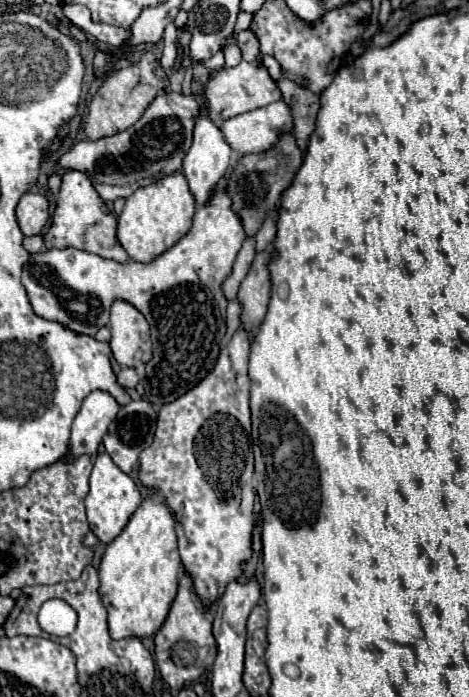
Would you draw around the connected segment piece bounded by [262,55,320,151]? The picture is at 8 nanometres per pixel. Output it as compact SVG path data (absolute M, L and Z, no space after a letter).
M264 55L262 63L268 69L271 77L276 80L278 87L282 89L284 101L292 105L296 141L298 141L298 147L302 151L306 151L308 139L314 133L316 115L320 109L320 95L312 93L308 87L298 87L294 81L283 77L281 67L274 57Z

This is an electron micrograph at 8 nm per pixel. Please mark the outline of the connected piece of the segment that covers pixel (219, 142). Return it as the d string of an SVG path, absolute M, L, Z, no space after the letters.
M202 105L202 111L198 113L196 123L194 123L194 141L192 141L190 151L184 157L184 165L182 165L182 171L184 171L186 179L188 179L190 191L196 197L198 205L208 201L208 197L214 191L214 185L222 179L222 175L226 175L226 171L230 167L230 157L232 157L230 145L222 137L220 127L210 119L210 115L206 111L206 105Z

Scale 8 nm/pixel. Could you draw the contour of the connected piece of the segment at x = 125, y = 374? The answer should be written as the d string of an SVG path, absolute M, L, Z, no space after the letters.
M124 367L120 373L118 373L118 383L124 387L124 389L134 389L138 385L140 377L136 373L136 369L130 369L130 367Z

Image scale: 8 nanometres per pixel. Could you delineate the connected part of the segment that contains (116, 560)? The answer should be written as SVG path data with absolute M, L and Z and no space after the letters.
M148 497L134 511L122 533L106 547L98 575L100 597L108 611L110 635L114 639L152 637L164 623L170 603L176 597L182 567L176 543L174 515L170 507Z

